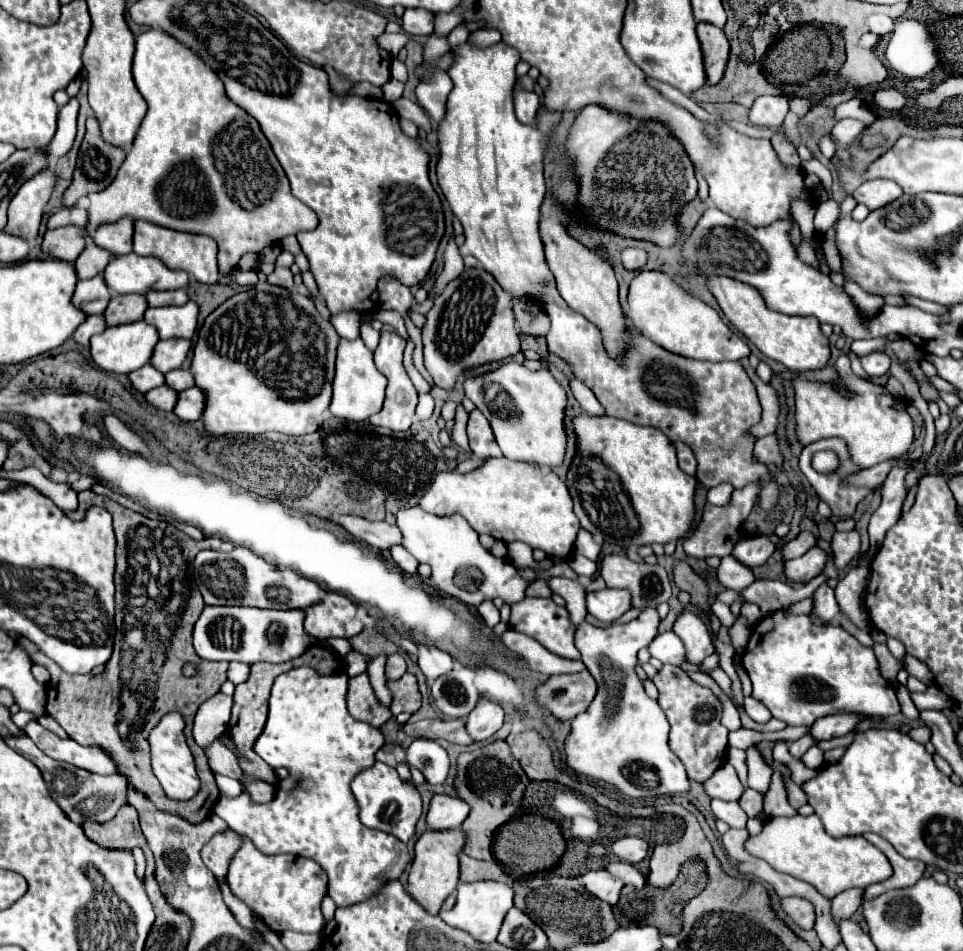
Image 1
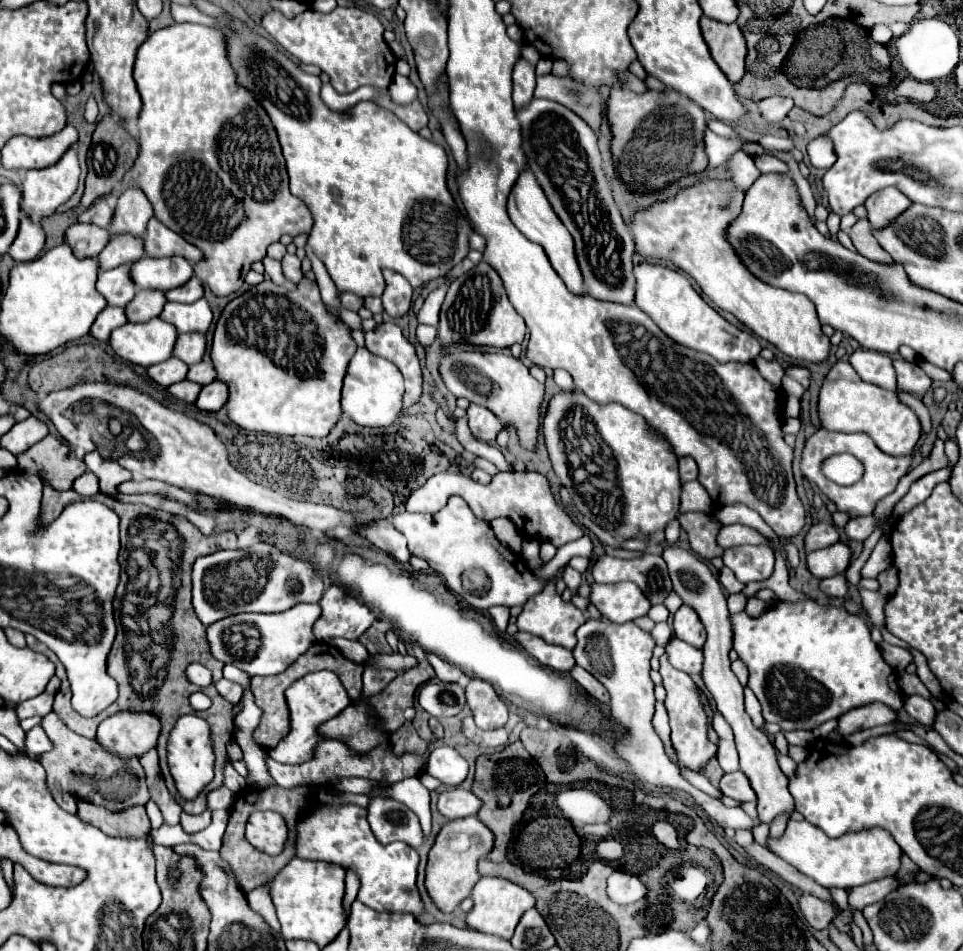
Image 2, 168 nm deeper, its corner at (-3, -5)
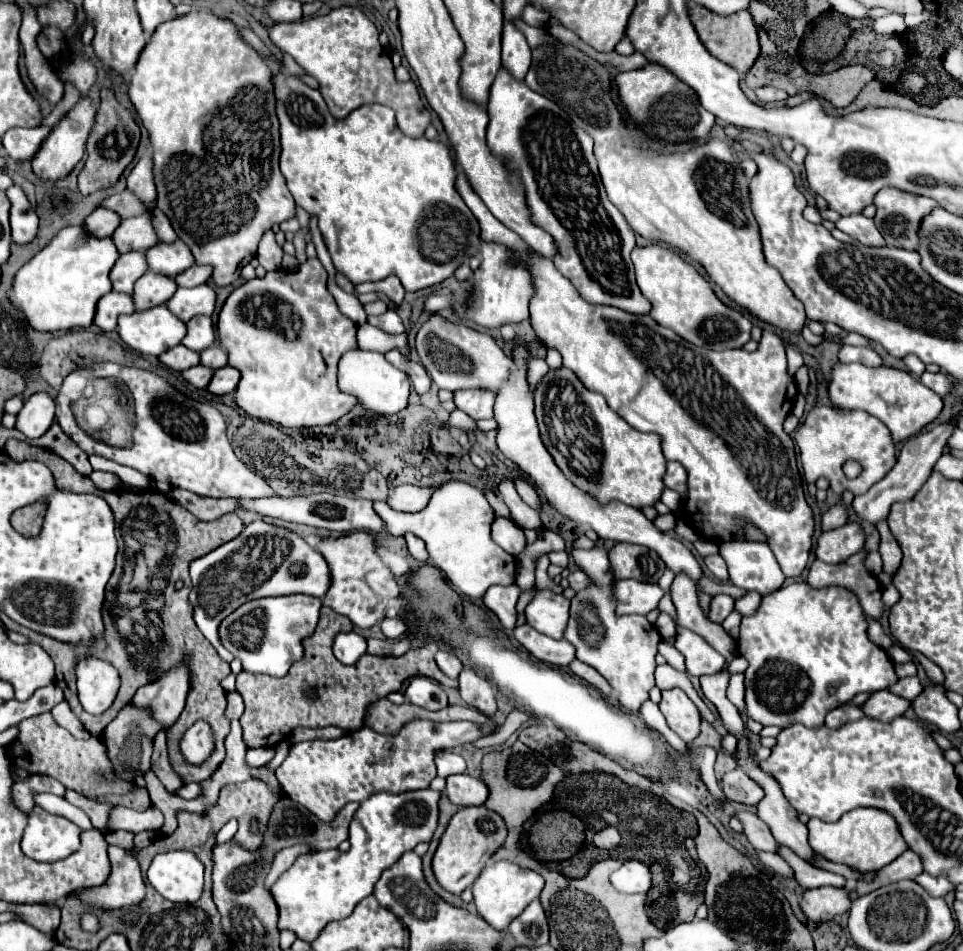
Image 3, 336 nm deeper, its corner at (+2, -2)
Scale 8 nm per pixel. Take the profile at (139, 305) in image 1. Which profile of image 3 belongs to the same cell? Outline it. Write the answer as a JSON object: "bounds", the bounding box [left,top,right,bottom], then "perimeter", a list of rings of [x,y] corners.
{"bounds":[134,272,178,310],"perimeter":[[[146,272],[134,286],[134,304],[136,310],[148,310],[158,304],[166,304],[170,296],[178,290],[178,284],[174,278],[158,274],[158,272]]]}

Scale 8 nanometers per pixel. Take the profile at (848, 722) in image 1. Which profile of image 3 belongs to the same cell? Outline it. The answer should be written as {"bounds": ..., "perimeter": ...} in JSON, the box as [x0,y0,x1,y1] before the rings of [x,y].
{"bounds":[864,690,910,720],"perimeter":[[[880,690],[868,698],[868,702],[864,704],[864,714],[878,720],[892,720],[894,716],[902,716],[908,708],[910,708],[908,700],[888,690]]]}

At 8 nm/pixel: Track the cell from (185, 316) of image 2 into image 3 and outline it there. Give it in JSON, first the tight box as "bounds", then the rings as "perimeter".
{"bounds":[168,284,216,322],"perimeter":[[[210,284],[196,288],[180,288],[168,302],[170,310],[188,322],[194,314],[212,314],[216,308],[216,290]]]}

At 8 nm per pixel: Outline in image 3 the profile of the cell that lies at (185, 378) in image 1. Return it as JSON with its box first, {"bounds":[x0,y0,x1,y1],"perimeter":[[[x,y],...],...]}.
{"bounds":[202,344,228,370],"perimeter":[[[214,344],[214,346],[206,348],[206,350],[202,350],[202,364],[218,370],[218,368],[228,364],[228,352],[222,350],[222,346]]]}

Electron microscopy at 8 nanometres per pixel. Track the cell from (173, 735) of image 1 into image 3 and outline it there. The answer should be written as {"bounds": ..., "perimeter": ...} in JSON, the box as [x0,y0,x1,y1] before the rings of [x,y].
{"bounds":[180,722,214,764],"perimeter":[[[196,722],[192,730],[188,730],[180,742],[182,754],[190,764],[202,764],[210,752],[214,750],[212,744],[212,730],[206,722]]]}

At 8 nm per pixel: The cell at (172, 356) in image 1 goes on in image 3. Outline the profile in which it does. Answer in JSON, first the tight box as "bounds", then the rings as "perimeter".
{"bounds":[182,316,216,352],"perimeter":[[[194,316],[188,322],[188,334],[182,340],[182,344],[188,346],[190,350],[202,352],[208,346],[212,346],[214,340],[216,340],[216,330],[214,330],[212,316]]]}

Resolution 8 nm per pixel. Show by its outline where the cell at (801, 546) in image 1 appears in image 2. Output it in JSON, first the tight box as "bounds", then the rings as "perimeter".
{"bounds":[805,523,839,553],"perimeter":[[[815,523],[811,525],[811,529],[805,535],[805,551],[811,553],[815,549],[823,549],[829,547],[831,543],[839,541],[839,531],[835,525],[827,525],[827,523]]]}

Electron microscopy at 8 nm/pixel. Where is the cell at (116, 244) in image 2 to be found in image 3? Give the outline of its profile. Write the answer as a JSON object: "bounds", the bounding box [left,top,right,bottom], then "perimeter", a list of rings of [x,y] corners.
{"bounds":[112,212,158,254],"perimeter":[[[148,212],[142,216],[126,218],[118,226],[118,230],[112,234],[112,238],[120,254],[126,254],[130,250],[148,250],[158,242],[158,236],[156,236],[156,230],[152,226],[152,218]]]}

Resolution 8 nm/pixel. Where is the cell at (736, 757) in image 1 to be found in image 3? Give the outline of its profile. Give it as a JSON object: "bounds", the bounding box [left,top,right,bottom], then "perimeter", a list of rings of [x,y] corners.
{"bounds":[660,642,686,672],"perimeter":[[[662,642],[660,644],[660,654],[666,658],[666,662],[670,664],[670,666],[674,666],[676,670],[680,670],[680,672],[684,672],[686,668],[684,668],[684,656],[672,646],[672,644],[666,644],[666,642]]]}

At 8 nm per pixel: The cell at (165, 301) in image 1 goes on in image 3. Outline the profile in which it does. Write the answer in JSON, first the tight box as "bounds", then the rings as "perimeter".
{"bounds":[176,264,212,288],"perimeter":[[[194,264],[188,270],[180,272],[176,276],[176,282],[178,282],[178,286],[194,288],[198,284],[206,284],[210,278],[212,278],[212,266],[198,266],[198,264]]]}

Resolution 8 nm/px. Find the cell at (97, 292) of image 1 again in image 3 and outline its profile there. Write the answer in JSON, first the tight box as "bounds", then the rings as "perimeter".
{"bounds":[110,250,148,294],"perimeter":[[[132,250],[128,254],[122,254],[110,274],[112,278],[112,286],[118,292],[126,292],[132,294],[134,290],[134,282],[148,270],[148,262],[144,252],[140,250]]]}

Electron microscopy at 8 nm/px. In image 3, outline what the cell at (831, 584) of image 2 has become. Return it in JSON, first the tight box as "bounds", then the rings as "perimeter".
{"bounds":[808,552,884,620],"perimeter":[[[858,552],[838,564],[826,564],[822,560],[814,560],[808,572],[808,584],[816,588],[824,588],[832,584],[850,588],[852,592],[858,594],[866,614],[872,620],[878,620],[884,612],[882,586],[864,566],[864,560],[866,560],[866,552]]]}

